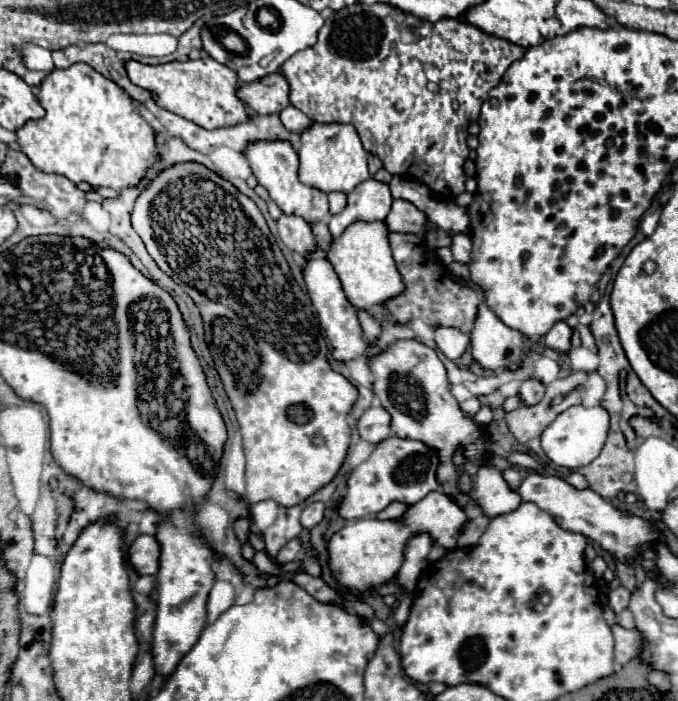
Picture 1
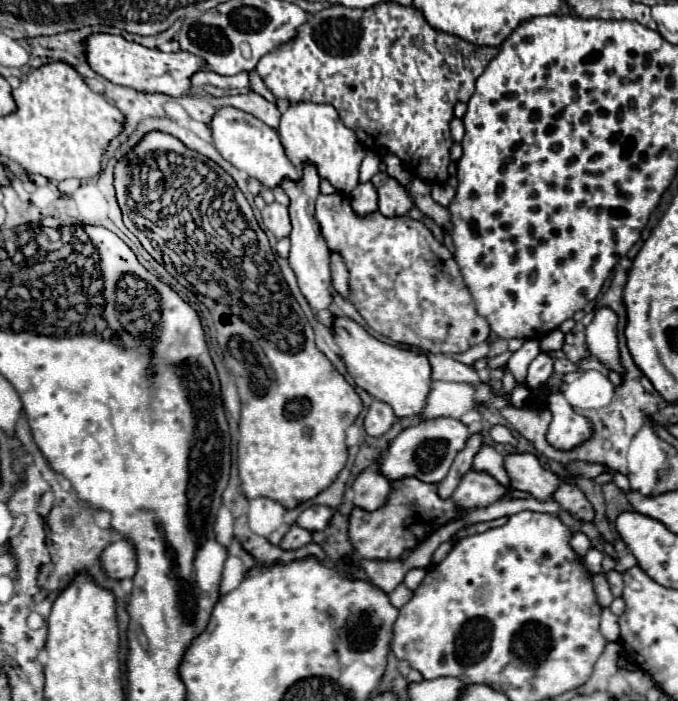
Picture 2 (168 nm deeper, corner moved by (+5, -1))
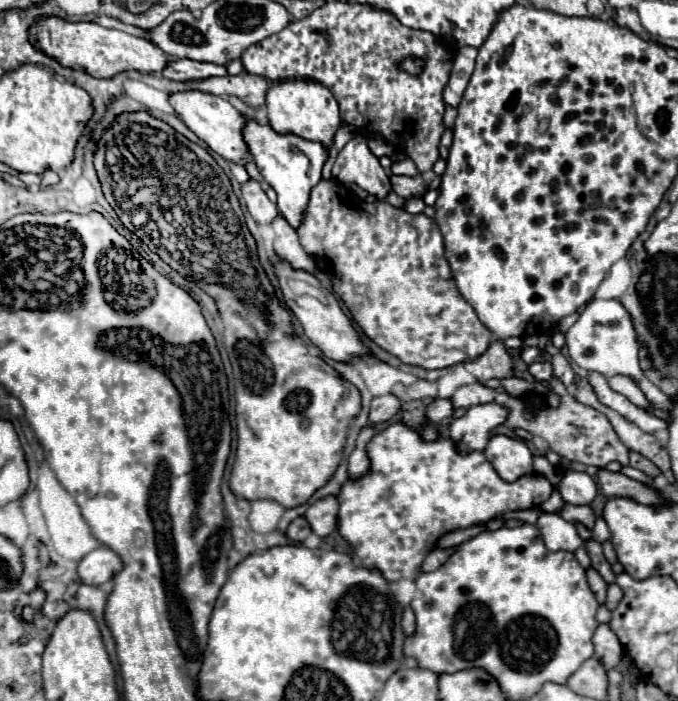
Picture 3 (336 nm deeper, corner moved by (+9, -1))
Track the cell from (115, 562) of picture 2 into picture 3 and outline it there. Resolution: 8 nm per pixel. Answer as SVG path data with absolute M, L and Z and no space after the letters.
M98 547L80 561L80 579L86 585L102 585L110 581L118 569L122 569L120 557L112 549Z

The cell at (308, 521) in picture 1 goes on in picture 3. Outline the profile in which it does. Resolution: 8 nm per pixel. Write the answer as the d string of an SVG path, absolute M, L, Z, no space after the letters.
M328 495L324 499L314 501L306 511L306 519L310 521L310 527L316 535L320 535L320 537L330 535L338 525L338 501L336 501L336 497Z

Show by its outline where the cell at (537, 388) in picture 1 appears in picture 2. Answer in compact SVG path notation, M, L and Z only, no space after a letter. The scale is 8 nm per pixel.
M540 353L532 363L530 363L530 367L528 367L528 375L526 375L526 387L530 389L530 391L536 391L536 389L540 389L542 385L546 385L546 381L550 379L550 375L552 375L552 359L550 359L550 355L546 355L546 353Z

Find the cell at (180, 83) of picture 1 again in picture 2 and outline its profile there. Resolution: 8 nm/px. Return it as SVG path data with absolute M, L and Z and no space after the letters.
M98 33L88 39L88 61L90 67L116 85L124 85L136 89L144 95L162 93L168 97L186 97L194 93L192 75L198 71L208 71L208 65L202 57L178 51L178 53L162 53L158 49L146 49L138 43L130 43L120 35Z

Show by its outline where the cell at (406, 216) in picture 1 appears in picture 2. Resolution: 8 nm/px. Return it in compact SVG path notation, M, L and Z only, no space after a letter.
M388 179L384 187L378 189L378 211L384 217L402 217L414 207L410 193L394 179Z

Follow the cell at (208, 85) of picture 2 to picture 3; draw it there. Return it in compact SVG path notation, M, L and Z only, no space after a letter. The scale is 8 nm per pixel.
M170 59L168 65L160 71L162 77L174 81L188 81L188 79L204 79L214 75L226 75L226 67L206 61L192 61L192 59Z

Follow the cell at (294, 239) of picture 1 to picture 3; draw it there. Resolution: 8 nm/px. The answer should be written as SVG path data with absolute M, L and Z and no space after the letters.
M248 179L246 183L242 183L242 197L244 197L244 203L250 211L250 215L262 223L262 225L270 225L274 219L276 219L276 205L268 199L268 195L264 193L264 189L260 187L260 183L256 179Z

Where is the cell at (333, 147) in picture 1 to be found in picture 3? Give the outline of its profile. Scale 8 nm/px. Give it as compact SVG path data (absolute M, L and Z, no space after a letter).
M314 79L274 81L266 91L266 109L270 125L274 125L278 133L298 133L308 141L326 141L326 145L332 145L334 133L342 121L338 113L338 103L332 97L330 89Z

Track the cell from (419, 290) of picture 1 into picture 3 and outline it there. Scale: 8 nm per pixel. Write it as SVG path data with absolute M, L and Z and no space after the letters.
M322 179L312 191L310 191L310 199L308 199L308 205L306 205L306 213L304 213L304 221L302 225L298 227L298 237L300 237L300 243L304 247L304 251L316 261L318 269L324 271L330 281L332 281L332 289L338 293L338 297L342 299L342 303L346 305L346 309L350 311L352 319L358 323L358 327L364 331L364 335L368 339L372 339L378 347L382 347L384 351L396 355L402 363L406 365L416 365L416 367L422 367L422 369L446 369L446 367L454 367L458 363L466 363L466 361L474 361L478 359L482 353L486 353L486 349L490 347L490 341L492 341L492 333L480 323L478 315L474 313L474 309L464 301L464 297L460 295L458 287L456 287L456 281L454 281L454 275L450 271L450 265L444 257L444 241L442 241L442 233L438 229L438 225L434 223L434 219L426 217L424 213L420 215L406 215L408 219L404 219L406 211L404 209L398 209L398 207L392 207L390 203L386 201L374 201L374 203L368 203L368 201L360 201L360 203L352 203L348 199L340 199L340 183L336 179Z

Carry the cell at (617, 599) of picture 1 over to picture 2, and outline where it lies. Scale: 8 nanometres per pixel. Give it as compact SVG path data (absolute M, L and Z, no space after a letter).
M610 571L610 573L606 573L606 579L610 583L612 595L614 597L620 597L622 595L622 575L618 571Z

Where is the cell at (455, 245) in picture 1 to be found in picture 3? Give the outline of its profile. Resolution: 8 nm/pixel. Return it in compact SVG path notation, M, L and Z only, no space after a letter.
M390 173L390 185L392 185L392 189L394 189L400 197L404 197L404 199L408 199L408 197L418 197L418 195L422 195L422 193L426 191L426 187L428 187L422 177L392 175L392 173Z

